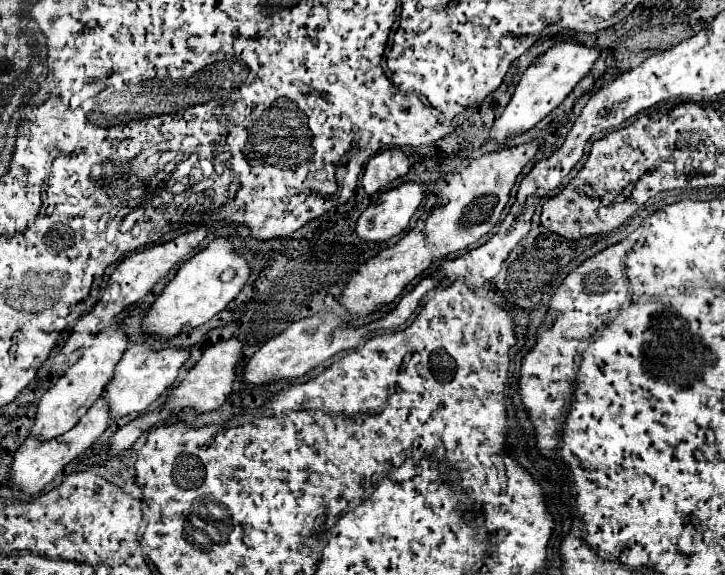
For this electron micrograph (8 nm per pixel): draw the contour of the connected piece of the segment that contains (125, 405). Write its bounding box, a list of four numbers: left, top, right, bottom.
[101,344,189,420]

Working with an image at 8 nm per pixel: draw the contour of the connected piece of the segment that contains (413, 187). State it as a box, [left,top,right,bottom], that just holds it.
[355,182,423,242]

